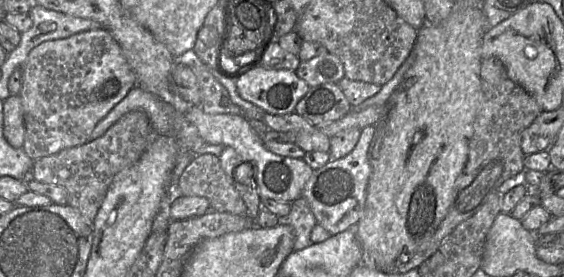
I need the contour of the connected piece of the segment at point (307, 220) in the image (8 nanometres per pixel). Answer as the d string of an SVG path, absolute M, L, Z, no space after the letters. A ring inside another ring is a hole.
M300 196L291 203L289 214L281 220L294 229L294 251L302 250L312 244L310 235L317 221L304 196Z

